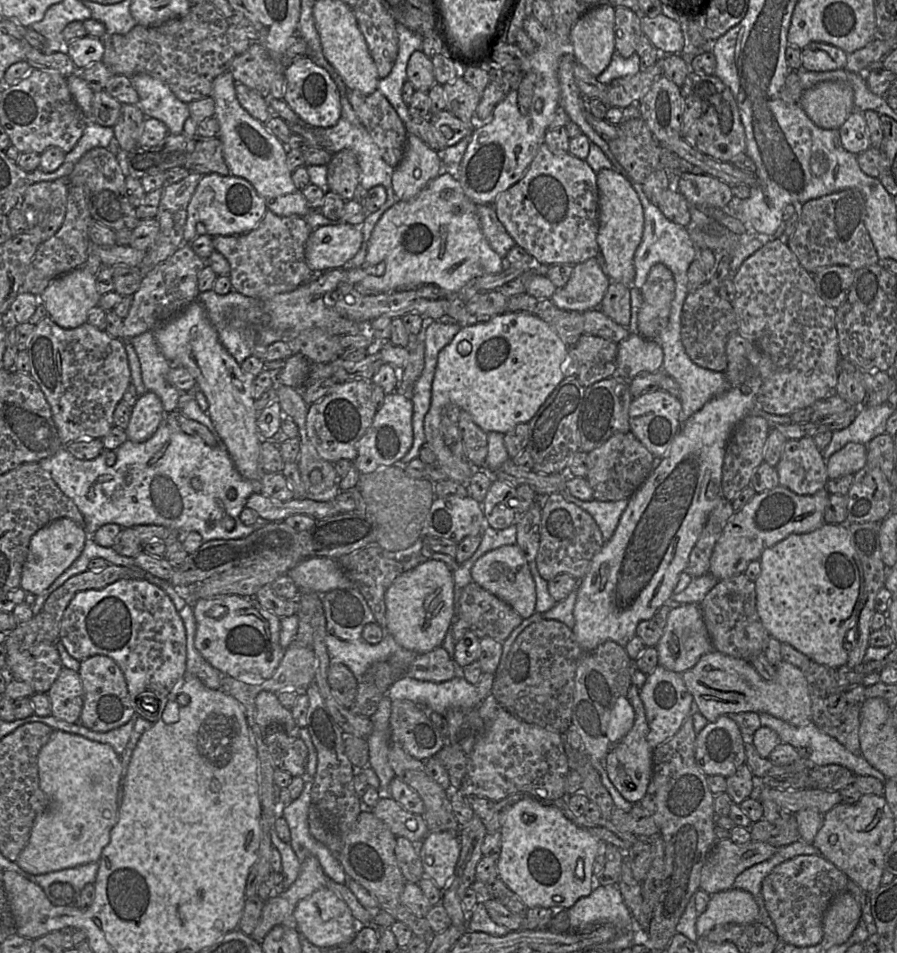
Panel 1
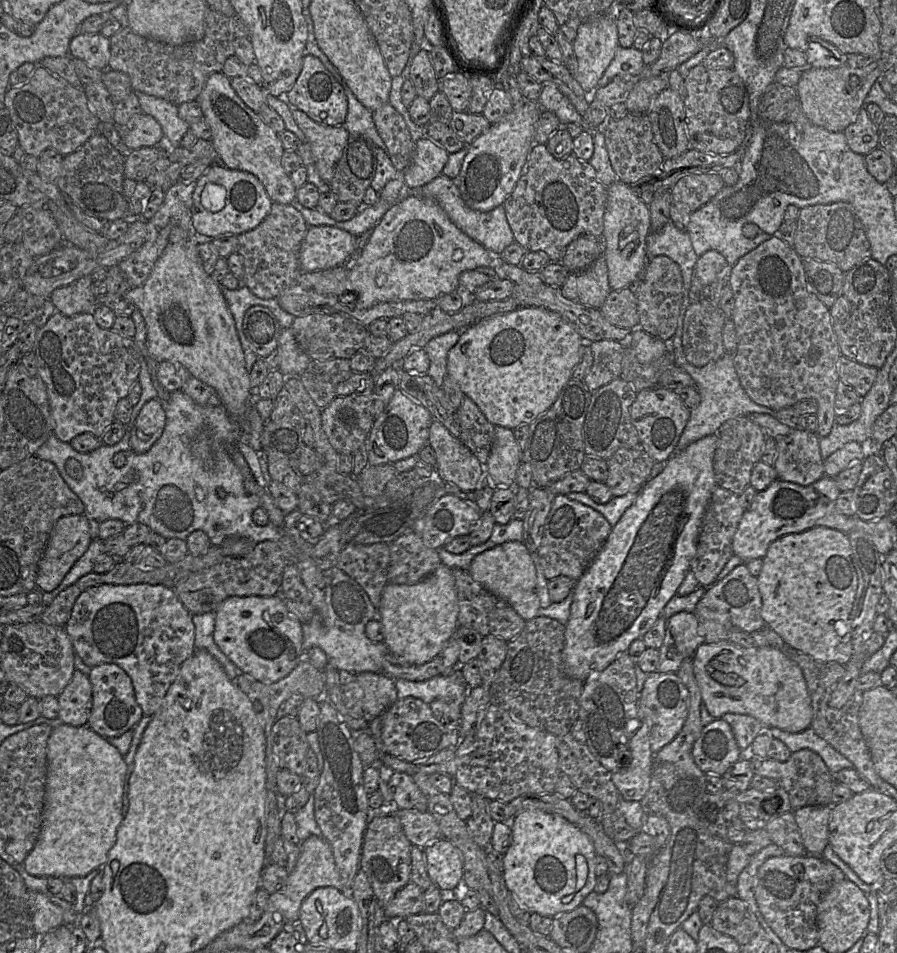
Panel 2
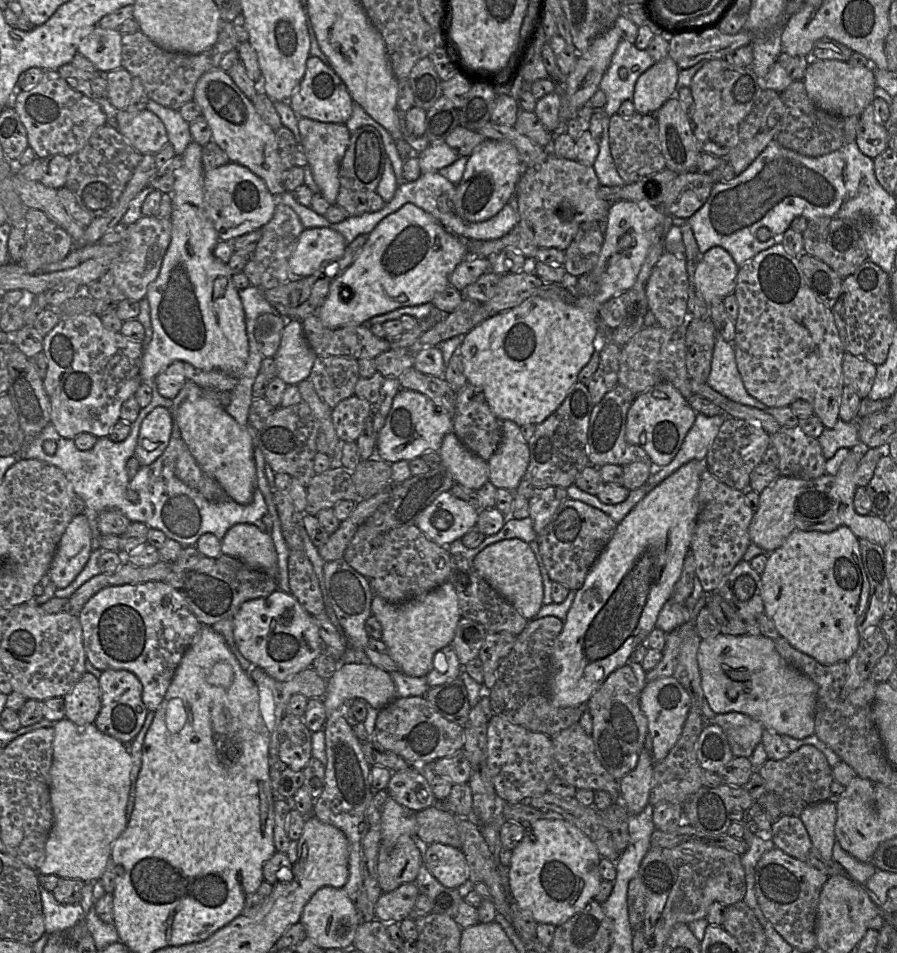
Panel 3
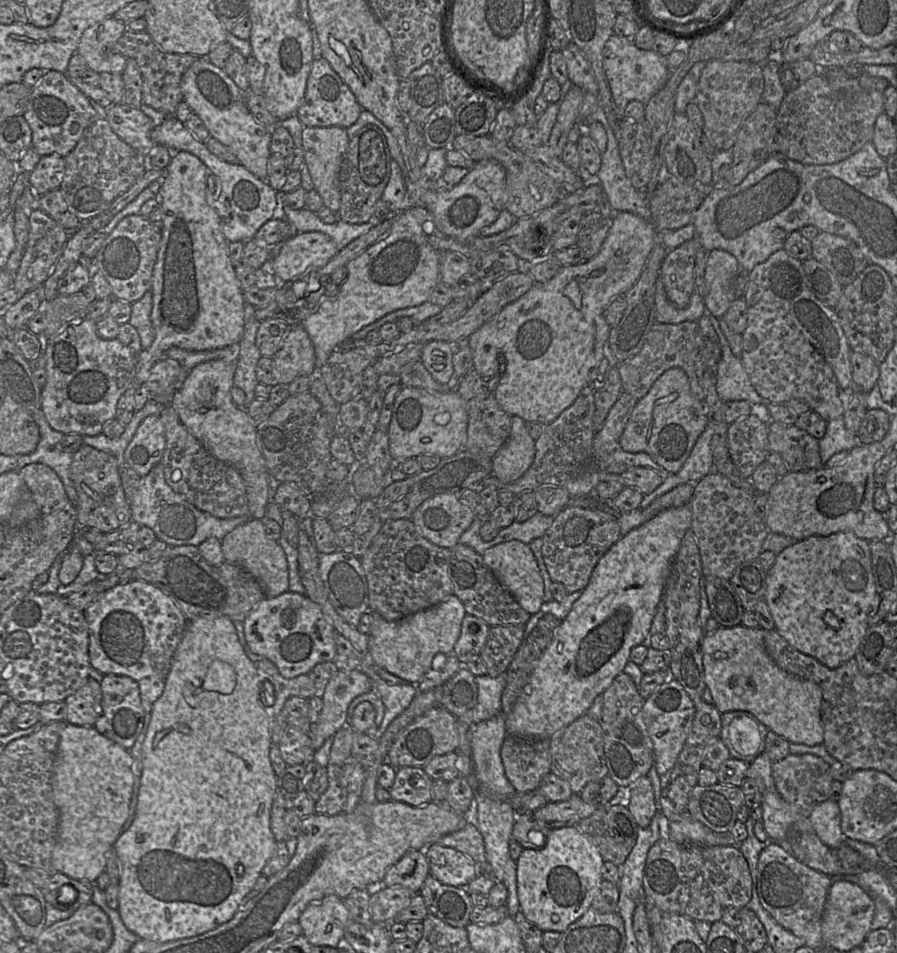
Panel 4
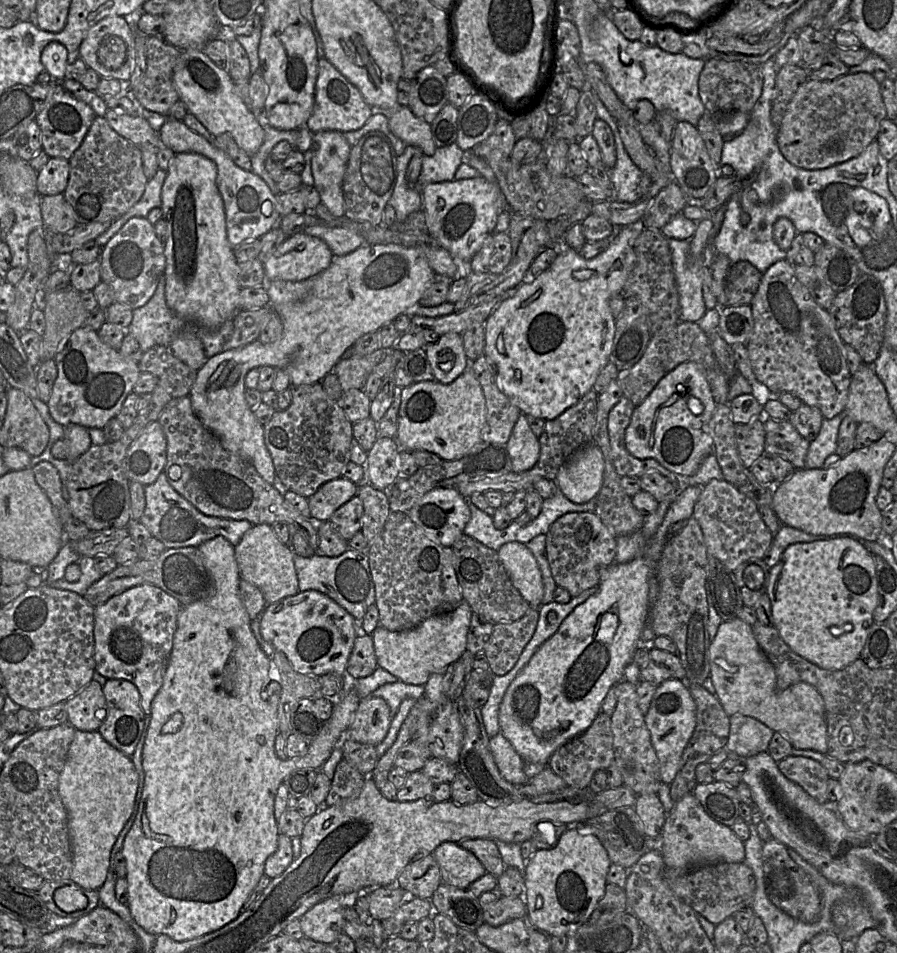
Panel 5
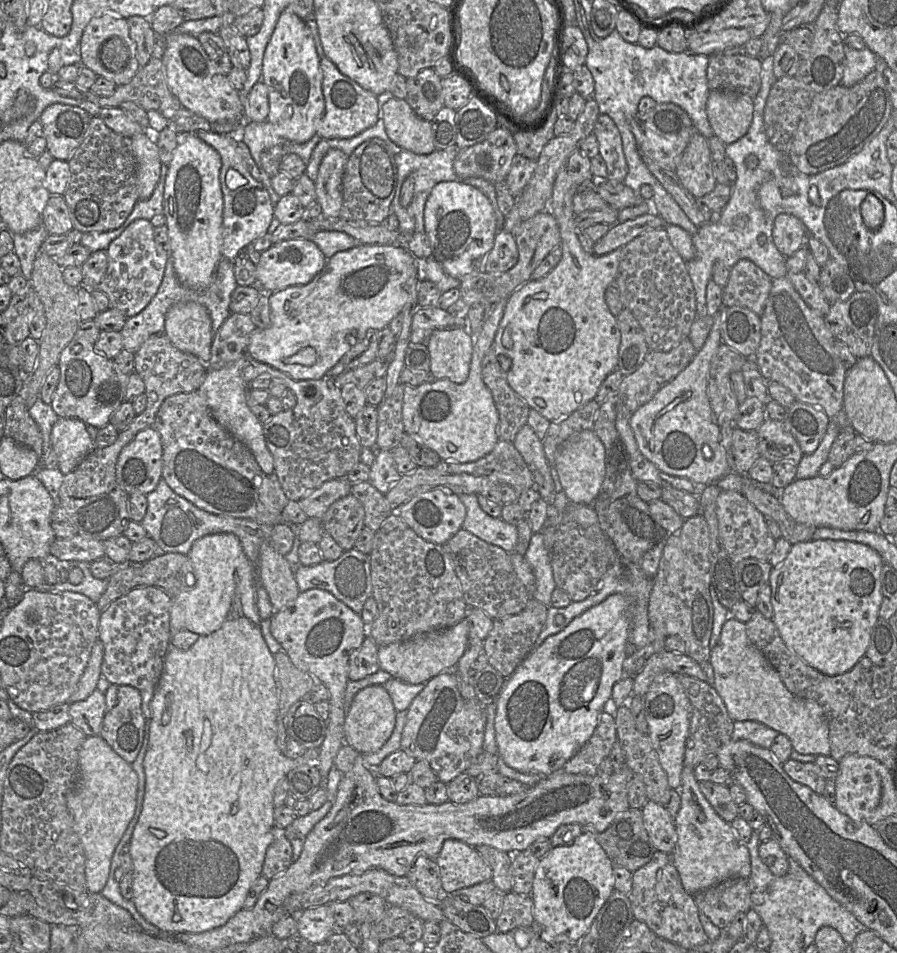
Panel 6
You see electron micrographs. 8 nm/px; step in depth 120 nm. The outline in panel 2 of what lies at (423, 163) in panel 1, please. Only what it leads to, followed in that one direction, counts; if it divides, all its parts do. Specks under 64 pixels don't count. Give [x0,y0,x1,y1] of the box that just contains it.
[403,138,449,189]

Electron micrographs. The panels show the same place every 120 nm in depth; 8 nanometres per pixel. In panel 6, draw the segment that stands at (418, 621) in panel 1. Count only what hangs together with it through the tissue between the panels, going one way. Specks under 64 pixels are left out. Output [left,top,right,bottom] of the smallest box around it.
[378,617,468,684]

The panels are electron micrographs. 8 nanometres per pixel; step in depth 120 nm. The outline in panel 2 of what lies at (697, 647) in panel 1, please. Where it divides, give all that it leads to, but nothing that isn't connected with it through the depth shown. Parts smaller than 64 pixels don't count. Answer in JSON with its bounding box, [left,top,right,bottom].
[657,612,705,673]

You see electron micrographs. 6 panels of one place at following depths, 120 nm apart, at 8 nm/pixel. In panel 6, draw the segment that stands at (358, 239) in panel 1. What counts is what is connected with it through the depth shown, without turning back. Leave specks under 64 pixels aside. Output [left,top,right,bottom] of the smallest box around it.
[256,238,327,293]

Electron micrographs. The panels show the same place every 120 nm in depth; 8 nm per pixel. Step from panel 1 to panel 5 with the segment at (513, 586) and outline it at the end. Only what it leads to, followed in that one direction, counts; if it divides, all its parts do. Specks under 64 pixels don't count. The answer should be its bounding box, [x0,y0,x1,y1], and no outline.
[496,542,544,609]

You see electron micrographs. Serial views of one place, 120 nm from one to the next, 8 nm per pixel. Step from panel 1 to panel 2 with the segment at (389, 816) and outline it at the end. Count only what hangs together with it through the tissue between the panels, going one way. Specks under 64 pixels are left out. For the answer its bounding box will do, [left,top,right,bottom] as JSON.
[396,809,444,848]

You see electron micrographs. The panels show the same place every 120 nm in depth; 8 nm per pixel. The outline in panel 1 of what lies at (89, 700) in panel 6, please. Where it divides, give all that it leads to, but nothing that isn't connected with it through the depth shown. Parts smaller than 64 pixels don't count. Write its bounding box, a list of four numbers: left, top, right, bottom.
[47,667,83,723]

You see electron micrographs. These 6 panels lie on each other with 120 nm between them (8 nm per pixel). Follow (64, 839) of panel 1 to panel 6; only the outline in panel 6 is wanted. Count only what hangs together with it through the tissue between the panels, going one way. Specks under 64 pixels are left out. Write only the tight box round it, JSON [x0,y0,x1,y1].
[67,735,138,893]

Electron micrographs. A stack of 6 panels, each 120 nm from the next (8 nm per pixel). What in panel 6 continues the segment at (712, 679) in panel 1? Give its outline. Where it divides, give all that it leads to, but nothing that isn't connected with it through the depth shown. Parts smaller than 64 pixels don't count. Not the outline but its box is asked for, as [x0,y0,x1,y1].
[709,617,830,755]

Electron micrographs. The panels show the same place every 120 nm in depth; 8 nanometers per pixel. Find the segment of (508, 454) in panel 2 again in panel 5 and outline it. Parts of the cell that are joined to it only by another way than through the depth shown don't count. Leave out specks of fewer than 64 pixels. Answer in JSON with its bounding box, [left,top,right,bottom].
[505,415,540,473]

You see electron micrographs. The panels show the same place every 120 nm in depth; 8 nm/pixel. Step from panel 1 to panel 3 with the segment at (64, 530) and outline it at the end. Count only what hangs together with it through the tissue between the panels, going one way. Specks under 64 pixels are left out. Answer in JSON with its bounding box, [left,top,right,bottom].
[48,514,91,589]

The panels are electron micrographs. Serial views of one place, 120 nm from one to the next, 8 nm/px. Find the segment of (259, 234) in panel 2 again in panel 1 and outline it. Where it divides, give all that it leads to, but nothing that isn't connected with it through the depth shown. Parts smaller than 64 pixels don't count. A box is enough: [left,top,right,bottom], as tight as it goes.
[213,210,314,300]

